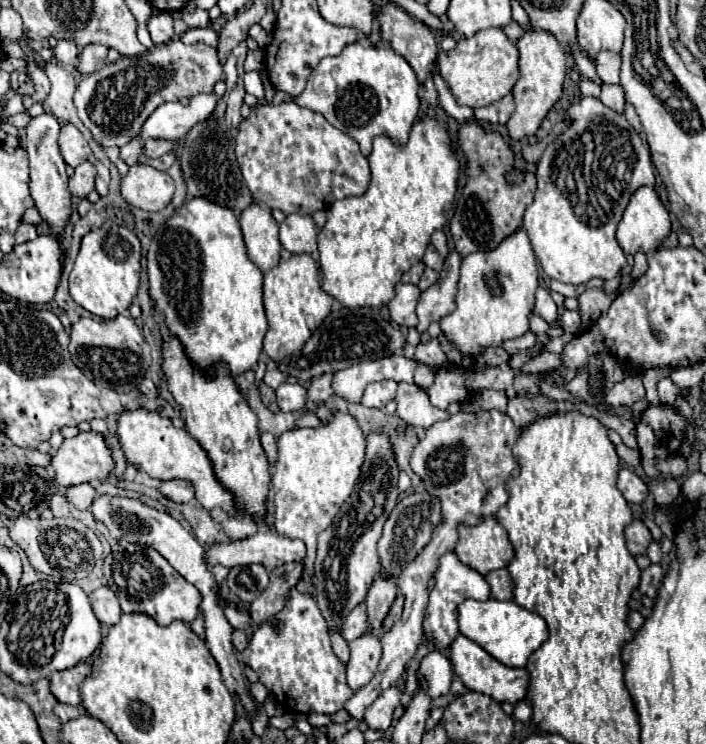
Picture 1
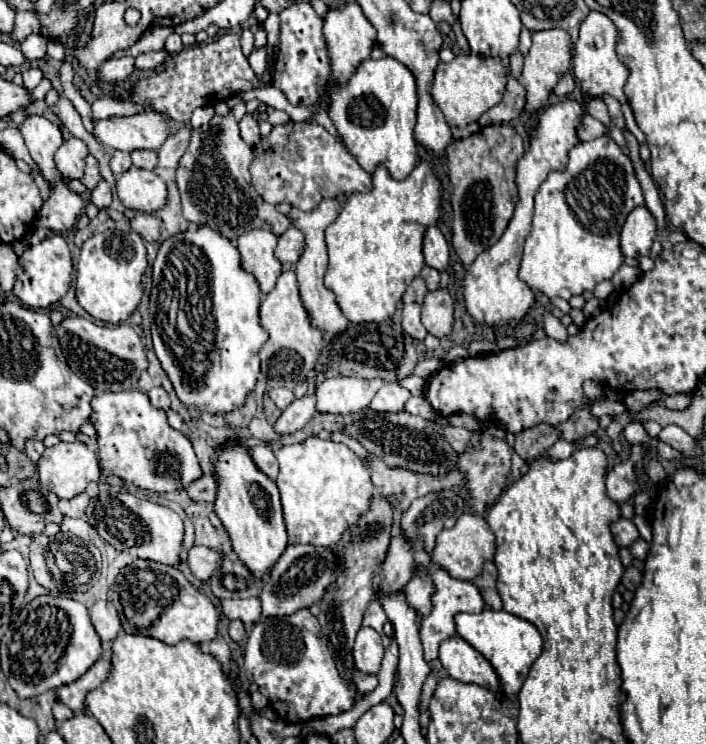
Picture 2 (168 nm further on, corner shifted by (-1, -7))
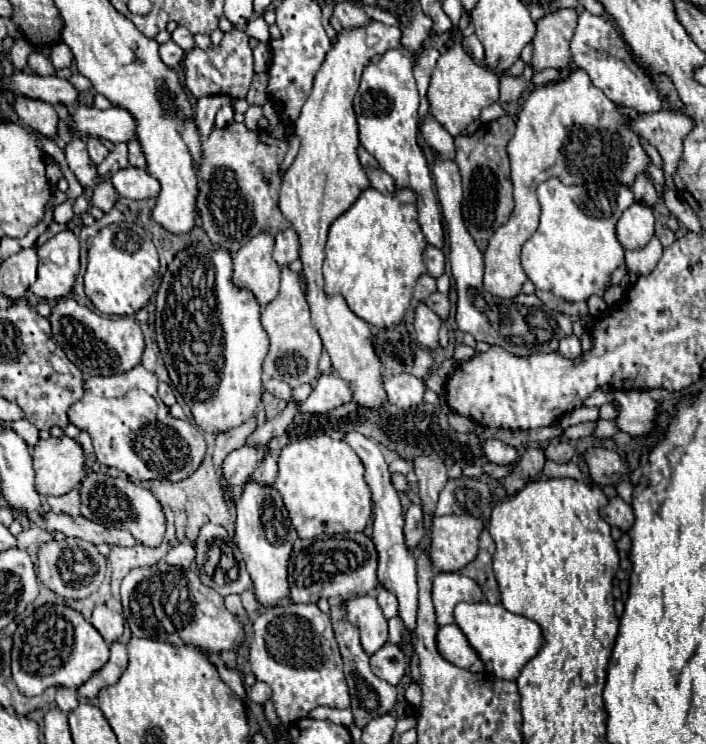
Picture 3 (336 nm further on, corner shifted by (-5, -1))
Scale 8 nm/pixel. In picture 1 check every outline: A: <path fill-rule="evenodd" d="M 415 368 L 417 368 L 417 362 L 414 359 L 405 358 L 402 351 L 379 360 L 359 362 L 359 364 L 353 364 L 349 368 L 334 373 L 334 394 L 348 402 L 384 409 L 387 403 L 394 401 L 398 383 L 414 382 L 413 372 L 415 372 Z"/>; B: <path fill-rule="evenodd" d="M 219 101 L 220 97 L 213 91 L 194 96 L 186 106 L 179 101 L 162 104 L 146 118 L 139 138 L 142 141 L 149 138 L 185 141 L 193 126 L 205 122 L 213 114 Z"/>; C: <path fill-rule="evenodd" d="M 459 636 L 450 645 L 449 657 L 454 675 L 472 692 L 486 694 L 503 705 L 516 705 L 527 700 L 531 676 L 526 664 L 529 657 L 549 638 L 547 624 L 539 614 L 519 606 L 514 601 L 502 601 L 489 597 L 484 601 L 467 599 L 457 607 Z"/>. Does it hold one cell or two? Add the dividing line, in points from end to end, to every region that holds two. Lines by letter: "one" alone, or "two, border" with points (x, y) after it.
A: two, border (397, 383), (393, 379), (381, 379), (369, 383), (362, 391), (360, 402)
B: one
C: two, border (460, 633), (478, 643), (492, 657), (505, 665), (525, 667)

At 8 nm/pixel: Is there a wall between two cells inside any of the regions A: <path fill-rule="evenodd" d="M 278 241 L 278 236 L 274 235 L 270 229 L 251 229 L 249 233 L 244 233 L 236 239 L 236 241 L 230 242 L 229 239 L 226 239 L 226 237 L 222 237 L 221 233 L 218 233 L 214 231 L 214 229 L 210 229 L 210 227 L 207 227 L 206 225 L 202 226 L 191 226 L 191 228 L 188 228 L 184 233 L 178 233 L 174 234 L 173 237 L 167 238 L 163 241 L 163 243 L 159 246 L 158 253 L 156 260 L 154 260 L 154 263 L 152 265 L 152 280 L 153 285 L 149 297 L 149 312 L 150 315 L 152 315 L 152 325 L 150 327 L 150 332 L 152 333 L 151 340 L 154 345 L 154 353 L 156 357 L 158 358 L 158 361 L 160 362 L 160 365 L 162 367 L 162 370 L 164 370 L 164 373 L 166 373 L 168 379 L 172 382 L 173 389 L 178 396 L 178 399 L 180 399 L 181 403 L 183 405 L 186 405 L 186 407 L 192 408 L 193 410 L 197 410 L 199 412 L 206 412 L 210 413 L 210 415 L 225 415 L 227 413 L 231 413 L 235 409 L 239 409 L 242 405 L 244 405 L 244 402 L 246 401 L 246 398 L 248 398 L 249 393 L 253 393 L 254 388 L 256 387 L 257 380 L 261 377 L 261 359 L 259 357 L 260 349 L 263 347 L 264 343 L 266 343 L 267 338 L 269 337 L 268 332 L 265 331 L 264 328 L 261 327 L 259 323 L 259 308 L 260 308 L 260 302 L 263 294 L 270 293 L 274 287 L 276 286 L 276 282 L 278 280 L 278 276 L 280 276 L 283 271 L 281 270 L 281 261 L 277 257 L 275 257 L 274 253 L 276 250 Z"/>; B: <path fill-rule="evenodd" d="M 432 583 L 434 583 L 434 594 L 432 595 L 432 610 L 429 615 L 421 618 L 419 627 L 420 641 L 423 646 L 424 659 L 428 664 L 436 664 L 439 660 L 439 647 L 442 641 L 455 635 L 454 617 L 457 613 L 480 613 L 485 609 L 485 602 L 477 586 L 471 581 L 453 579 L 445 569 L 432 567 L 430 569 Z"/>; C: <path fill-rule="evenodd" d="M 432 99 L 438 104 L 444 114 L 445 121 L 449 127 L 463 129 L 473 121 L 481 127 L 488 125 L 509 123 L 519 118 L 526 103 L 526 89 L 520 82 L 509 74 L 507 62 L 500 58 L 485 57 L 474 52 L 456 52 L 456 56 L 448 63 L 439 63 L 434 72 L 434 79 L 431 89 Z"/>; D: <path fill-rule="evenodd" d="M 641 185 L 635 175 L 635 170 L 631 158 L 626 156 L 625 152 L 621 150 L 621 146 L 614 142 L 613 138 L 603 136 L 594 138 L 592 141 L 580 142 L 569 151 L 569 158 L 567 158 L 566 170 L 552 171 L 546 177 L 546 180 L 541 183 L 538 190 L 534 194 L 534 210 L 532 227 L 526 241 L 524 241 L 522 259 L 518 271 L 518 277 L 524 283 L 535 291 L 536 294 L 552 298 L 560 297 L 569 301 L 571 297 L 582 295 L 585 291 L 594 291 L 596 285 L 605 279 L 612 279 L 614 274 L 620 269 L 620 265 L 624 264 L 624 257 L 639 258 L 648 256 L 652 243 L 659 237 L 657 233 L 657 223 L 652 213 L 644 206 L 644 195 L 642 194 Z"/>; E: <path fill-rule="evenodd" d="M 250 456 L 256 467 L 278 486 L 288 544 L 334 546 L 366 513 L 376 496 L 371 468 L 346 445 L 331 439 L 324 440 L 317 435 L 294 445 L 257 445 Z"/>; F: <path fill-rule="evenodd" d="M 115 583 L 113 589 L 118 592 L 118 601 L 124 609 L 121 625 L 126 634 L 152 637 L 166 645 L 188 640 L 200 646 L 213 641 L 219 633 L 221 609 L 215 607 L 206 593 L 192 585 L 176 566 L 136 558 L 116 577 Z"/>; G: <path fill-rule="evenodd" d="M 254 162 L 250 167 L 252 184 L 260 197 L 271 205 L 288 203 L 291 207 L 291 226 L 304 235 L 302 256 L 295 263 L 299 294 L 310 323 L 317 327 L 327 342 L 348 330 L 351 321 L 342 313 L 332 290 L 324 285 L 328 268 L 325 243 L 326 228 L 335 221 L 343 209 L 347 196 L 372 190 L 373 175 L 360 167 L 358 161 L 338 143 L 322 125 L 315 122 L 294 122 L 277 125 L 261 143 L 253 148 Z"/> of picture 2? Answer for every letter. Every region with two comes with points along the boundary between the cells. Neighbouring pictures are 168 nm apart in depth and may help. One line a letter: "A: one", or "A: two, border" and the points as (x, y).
A: two, border (234, 243), (241, 259), (241, 266), (251, 274), (262, 294)
B: one
C: two, border (509, 74), (505, 80), (502, 98), (488, 108), (477, 121)
D: two, border (643, 206), (636, 206), (625, 217), (621, 227), (619, 249), (624, 256)
E: two, border (274, 447), (274, 455), (278, 466), (275, 480)
F: one
G: two, border (346, 196), (341, 194), (325, 197), (309, 210), (302, 210), (292, 206)

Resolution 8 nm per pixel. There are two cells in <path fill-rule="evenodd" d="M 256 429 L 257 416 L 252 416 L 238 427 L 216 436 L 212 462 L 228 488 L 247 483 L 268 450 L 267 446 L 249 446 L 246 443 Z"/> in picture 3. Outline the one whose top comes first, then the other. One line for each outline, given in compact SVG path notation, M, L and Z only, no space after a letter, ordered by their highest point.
M252 416L250 419L246 419L241 425L238 425L238 427L217 434L214 452L212 452L214 468L218 471L219 468L221 468L223 459L227 457L231 451L245 447L248 437L250 437L256 429L257 416Z
M247 444L245 447L231 451L223 459L221 468L218 470L228 488L237 485L243 486L247 483L267 450L267 446L249 446Z

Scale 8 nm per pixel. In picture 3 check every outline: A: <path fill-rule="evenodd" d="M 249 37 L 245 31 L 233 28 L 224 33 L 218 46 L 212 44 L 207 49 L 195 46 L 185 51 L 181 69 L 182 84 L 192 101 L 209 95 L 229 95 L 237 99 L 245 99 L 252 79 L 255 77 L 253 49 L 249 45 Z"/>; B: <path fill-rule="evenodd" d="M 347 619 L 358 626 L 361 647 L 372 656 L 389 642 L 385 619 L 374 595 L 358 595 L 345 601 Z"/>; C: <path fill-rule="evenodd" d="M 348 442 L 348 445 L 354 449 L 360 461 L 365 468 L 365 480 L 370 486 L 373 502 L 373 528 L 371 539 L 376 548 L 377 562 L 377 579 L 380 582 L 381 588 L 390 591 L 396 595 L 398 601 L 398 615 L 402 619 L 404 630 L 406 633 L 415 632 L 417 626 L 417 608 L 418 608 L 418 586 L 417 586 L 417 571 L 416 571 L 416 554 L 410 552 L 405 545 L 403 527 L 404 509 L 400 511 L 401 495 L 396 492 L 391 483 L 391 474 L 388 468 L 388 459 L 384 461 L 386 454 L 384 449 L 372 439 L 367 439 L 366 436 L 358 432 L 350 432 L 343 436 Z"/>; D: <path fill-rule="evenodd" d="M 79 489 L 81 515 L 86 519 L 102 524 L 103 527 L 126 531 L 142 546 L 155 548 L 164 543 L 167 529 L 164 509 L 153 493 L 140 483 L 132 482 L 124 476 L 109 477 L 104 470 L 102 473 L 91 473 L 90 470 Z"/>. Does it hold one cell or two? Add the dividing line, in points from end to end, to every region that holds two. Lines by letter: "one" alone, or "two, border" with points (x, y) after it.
A: one
B: one
C: one
D: one

